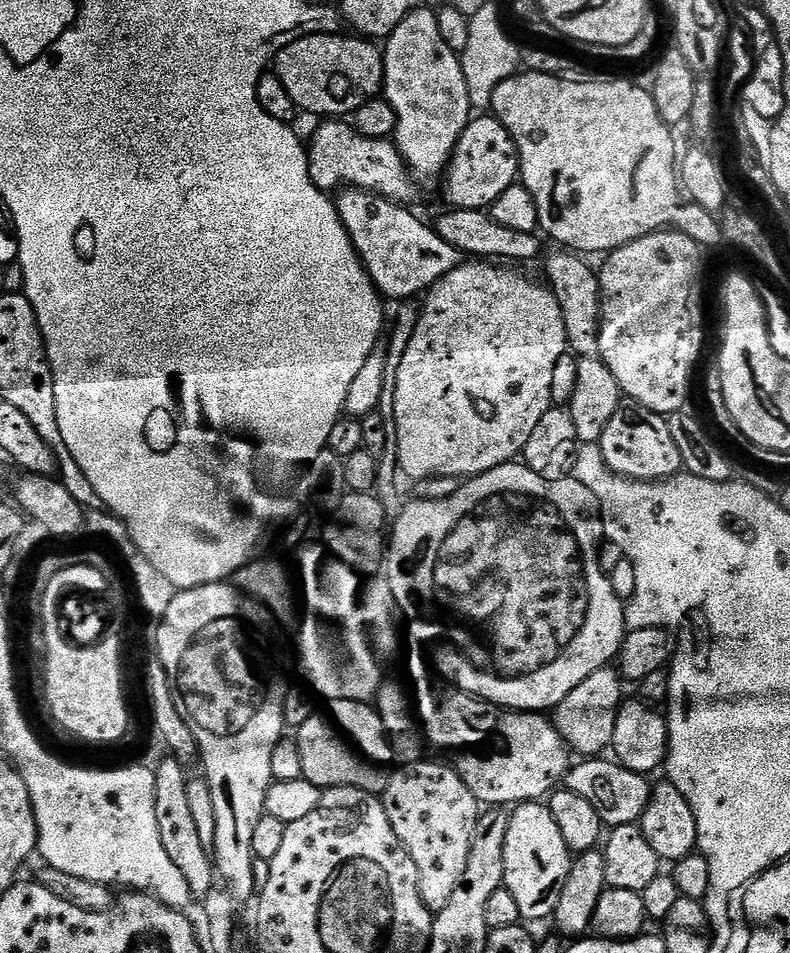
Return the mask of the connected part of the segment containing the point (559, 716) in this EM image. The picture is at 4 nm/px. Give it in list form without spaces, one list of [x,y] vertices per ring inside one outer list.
[[[615,667],[599,668],[586,678],[586,682],[574,686],[574,690],[570,690],[555,708],[554,723],[558,734],[575,755],[577,752],[577,757],[596,758],[611,749],[616,711],[626,696],[623,686],[622,677]]]

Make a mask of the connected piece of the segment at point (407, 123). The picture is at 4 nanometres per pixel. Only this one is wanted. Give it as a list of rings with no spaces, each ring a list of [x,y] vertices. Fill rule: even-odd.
[[[421,6],[407,18],[386,38],[382,55],[384,58],[384,87],[383,99],[390,102],[396,111],[396,130],[394,143],[402,154],[404,163],[413,177],[421,181],[443,177],[448,160],[461,134],[466,130],[468,121],[473,119],[474,109],[468,93],[466,78],[464,77],[461,57],[446,42],[442,42],[442,34],[438,31],[438,18],[433,9]]]

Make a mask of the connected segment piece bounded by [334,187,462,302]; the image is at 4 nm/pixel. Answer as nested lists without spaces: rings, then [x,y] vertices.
[[[350,187],[343,189],[334,203],[364,269],[376,283],[377,292],[389,301],[408,302],[419,292],[427,293],[462,262],[462,253],[443,240],[431,223],[423,224],[411,207],[377,196],[375,192]]]

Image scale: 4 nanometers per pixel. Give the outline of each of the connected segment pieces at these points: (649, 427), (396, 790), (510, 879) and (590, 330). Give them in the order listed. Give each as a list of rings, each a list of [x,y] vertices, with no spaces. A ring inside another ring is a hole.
[[[635,402],[621,403],[620,408],[614,410],[614,418],[610,418],[606,430],[602,430],[598,447],[608,467],[619,476],[662,480],[677,475],[684,467],[682,454],[678,454],[678,446],[670,434],[668,418],[650,410],[650,406]]]
[[[432,760],[408,764],[389,775],[382,788],[382,799],[394,834],[398,834],[416,863],[422,902],[429,912],[440,912],[450,902],[454,886],[462,882],[462,874],[466,874],[474,826],[482,815],[481,805],[451,763],[435,764]]]
[[[544,802],[517,804],[511,809],[506,830],[506,858],[504,859],[504,887],[514,894],[518,901],[521,921],[544,920],[555,917],[558,898],[562,898],[562,890],[566,878],[572,869],[574,853],[566,846],[562,838],[562,830],[558,830],[558,822],[554,822],[554,814]]]
[[[556,250],[548,256],[547,283],[562,306],[562,322],[566,322],[568,347],[577,357],[596,356],[600,350],[600,277],[583,255],[572,250]]]

